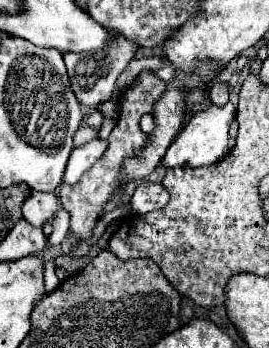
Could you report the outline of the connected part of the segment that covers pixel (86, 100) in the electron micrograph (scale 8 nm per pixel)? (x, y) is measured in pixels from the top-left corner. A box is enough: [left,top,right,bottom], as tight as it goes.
[63,31,139,107]

